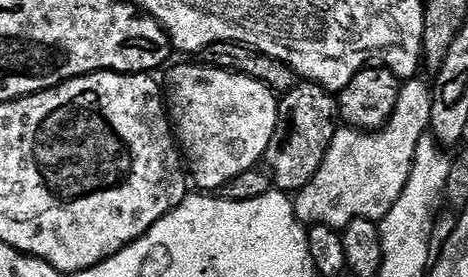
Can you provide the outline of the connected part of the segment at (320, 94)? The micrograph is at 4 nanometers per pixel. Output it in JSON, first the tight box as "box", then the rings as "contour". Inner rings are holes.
{"box":[264,81,340,195],"contour":[[[302,81],[295,89],[281,94],[278,103],[278,122],[275,134],[268,143],[264,165],[273,184],[287,195],[297,194],[298,190],[320,171],[324,155],[332,143],[335,131],[340,127],[338,102],[335,94],[311,81]]]}

